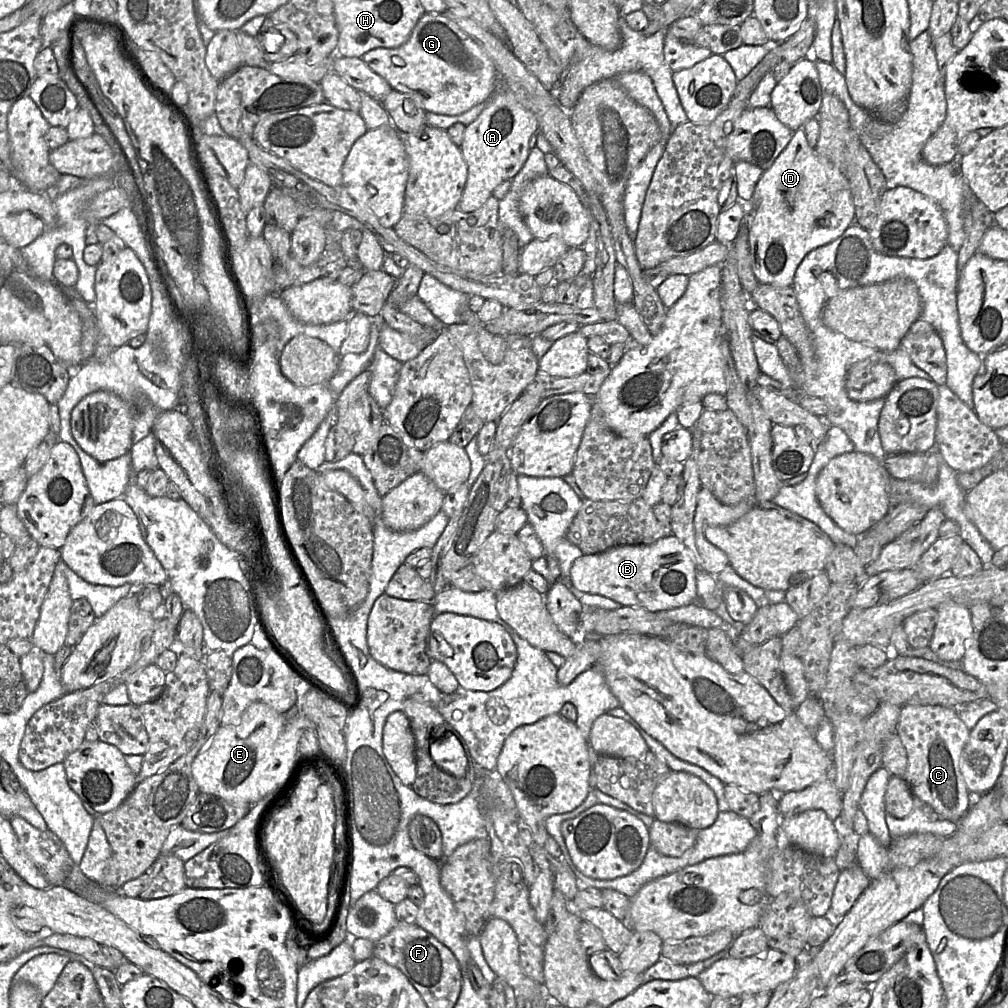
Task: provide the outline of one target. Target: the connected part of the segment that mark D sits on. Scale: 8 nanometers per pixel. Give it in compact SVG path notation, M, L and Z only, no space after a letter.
M798 128L772 166L764 171L751 199L749 246L756 279L759 283L778 287L792 286L803 258L815 248L837 239L854 223L855 204L848 179L836 166L820 156L815 147L809 145L803 128Z

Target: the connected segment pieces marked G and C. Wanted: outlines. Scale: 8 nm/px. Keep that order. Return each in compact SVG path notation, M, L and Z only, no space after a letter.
M425 13L417 22L408 40L398 48L375 48L365 53L361 58L367 64L367 66L376 74L384 78L392 89L404 93L410 94L415 97L426 112L432 112L441 115L460 115L475 105L485 101L491 93L495 90L496 83L498 81L498 73L492 60L484 53L481 47L450 18L441 13Z
M941 705L903 706L896 733L907 753L907 769L903 778L912 794L932 807L941 819L960 821L971 806L971 793L959 766L960 755L970 730L956 710Z

